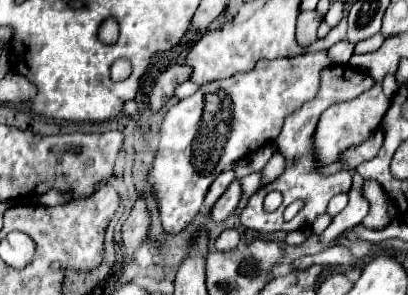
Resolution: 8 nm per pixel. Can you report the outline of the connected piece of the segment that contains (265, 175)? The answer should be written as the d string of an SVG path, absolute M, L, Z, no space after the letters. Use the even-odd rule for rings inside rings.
M274 153L274 157L266 163L266 167L262 169L262 183L260 187L266 187L268 183L272 183L276 177L280 177L284 169L284 157L280 153Z

